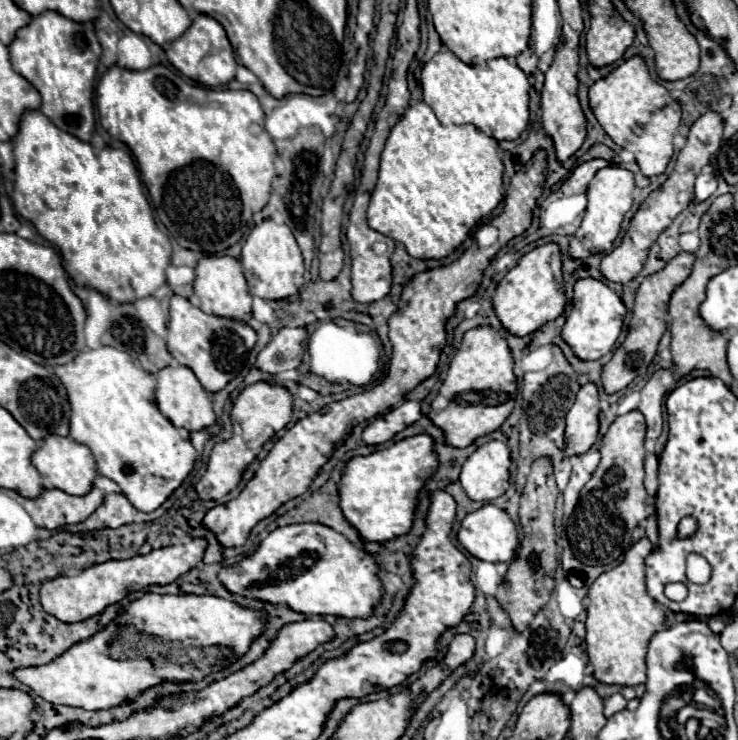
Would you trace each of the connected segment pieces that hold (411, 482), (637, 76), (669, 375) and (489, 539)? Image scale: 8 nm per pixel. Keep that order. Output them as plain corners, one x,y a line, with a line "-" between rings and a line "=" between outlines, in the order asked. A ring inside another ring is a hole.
416,435
402,439
390,447
378,449
370,455
352,457
338,481
338,507
344,519
358,531
364,541
388,541
410,531
416,493
422,489
424,481
432,477
438,467
436,453
432,449
432,437
=
630,57
608,77
596,81
589,88
588,97
593,114
612,141
636,153
642,175
662,175
674,153
672,139
680,125
680,105
662,85
652,81
644,61
640,57
=
660,369
650,377
650,381
640,391
642,401
638,411
646,417
646,447
648,449
654,447
654,441
662,433
662,405
668,391
672,391
674,387
676,387
674,373
670,369
=
484,505
480,507
478,511
472,511
468,513
462,523
460,523
460,529
458,529
458,541
460,545
470,553
474,555
476,559
482,559
482,561
512,561
514,559
514,549
516,549
516,543
518,543
518,537
516,537
516,525
512,523
512,519
508,517
506,511
498,509
496,505

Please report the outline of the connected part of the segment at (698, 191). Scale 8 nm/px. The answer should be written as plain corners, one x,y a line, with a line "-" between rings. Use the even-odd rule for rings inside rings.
702,173
696,177
694,185
694,203
706,201
716,191
716,177
712,173

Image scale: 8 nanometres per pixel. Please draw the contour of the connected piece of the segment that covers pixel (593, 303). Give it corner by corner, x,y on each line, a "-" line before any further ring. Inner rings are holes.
580,279
574,285
572,309
562,327
562,339
568,343
572,353
582,361
594,361
608,355
622,331
626,307
622,299
598,279

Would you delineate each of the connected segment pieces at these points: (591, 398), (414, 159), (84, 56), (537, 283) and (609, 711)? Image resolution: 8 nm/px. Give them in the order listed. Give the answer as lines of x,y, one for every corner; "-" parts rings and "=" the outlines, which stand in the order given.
586,383
580,387
572,409
566,415
566,455
586,453
598,435
598,387
=
412,103
386,139
386,147
380,157
378,183
368,207
368,225
374,231
404,243
412,257
442,259
478,227
482,217
498,207
502,201
502,173
504,165
500,159
498,141
494,137
488,137
470,123
442,125
426,103
=
44,11
40,15
34,15
28,25
20,27
16,31
14,41
8,45
10,51
10,61
16,73
26,77
42,95
42,105
40,111
62,131
76,135
82,141
90,141
92,131
94,131
94,79
96,79
96,67
100,59
100,43
94,31
94,25
90,21
78,23
72,21
56,11
=
554,243
532,249
522,255
518,265
506,273
506,277
498,283
492,305
498,321
510,335
526,337
538,331
550,319
556,319
566,305
564,297
564,281
562,281
562,265
560,265
560,249
=
616,693
604,701
604,715
614,715
614,713
622,711
624,707
626,707
626,699
620,693

